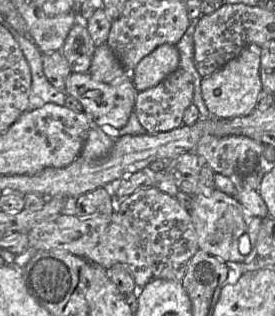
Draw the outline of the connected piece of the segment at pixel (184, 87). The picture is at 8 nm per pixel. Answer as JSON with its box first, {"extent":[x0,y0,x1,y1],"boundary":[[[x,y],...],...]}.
{"extent":[134,68,194,134],"boundary":[[[181,68],[168,75],[158,85],[137,92],[134,112],[146,133],[157,134],[183,125],[183,114],[192,103],[194,83],[192,76]]]}

